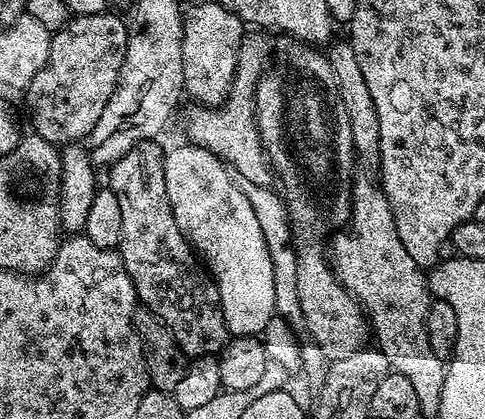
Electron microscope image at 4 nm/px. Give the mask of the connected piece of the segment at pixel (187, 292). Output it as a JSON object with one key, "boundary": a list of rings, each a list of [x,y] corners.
{"boundary":[[[149,141],[134,145],[130,153],[107,168],[107,186],[118,197],[118,205],[122,209],[120,258],[124,261],[126,273],[130,273],[130,281],[143,310],[154,313],[170,328],[174,341],[178,341],[185,356],[216,357],[230,338],[222,317],[218,289],[174,221],[170,197],[166,197],[166,151],[158,144]]]}

